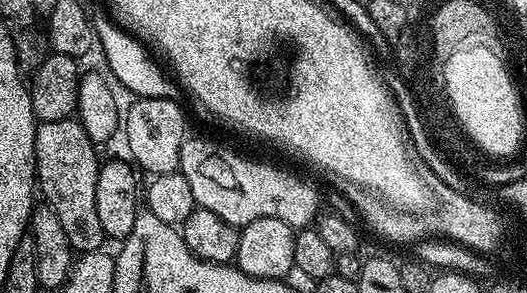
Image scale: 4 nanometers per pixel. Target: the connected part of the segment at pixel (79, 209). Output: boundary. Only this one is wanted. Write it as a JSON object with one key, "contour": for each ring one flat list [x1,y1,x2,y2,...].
{"contour":[[76,117,43,122,37,127,35,160,39,190,42,195,45,193,44,201,59,216,63,232,67,232,67,240,77,252,100,250,107,242,103,224,99,224,99,212,95,212,95,184,101,171,97,150]]}

